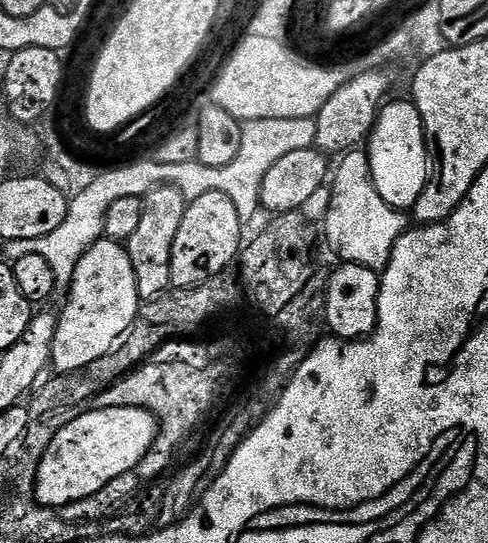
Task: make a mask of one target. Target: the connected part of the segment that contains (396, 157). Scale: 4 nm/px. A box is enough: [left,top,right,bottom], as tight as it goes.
[366,100,431,212]

